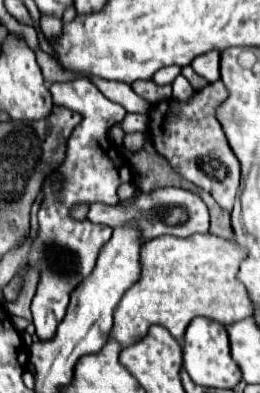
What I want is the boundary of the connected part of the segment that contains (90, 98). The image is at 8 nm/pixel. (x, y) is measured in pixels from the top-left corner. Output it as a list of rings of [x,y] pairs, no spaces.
[[[89,79],[51,83],[49,91],[53,95],[55,105],[67,107],[79,113],[83,119],[67,139],[65,159],[57,165],[57,169],[51,175],[47,175],[43,183],[39,229],[37,235],[33,237],[31,251],[29,251],[29,267],[39,271],[39,285],[31,303],[31,313],[33,313],[33,325],[37,329],[37,335],[43,341],[51,339],[51,335],[55,333],[57,325],[65,317],[71,291],[85,277],[91,275],[99,251],[111,239],[113,233],[113,229],[107,225],[95,225],[87,219],[83,221],[73,219],[71,209],[81,203],[87,205],[119,203],[117,189],[124,180],[125,183],[131,181],[132,175],[128,161],[123,159],[118,149],[107,139],[107,131],[111,129],[111,125],[123,121],[127,111],[119,103],[109,101]]]

